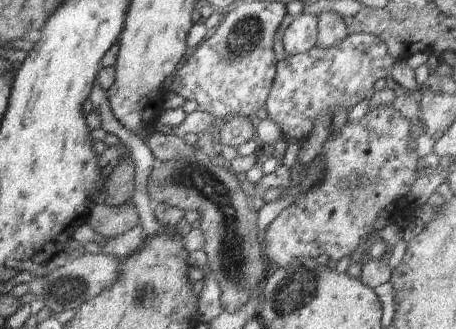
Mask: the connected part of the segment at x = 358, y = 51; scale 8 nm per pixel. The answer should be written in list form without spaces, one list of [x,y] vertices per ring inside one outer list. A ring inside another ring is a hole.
[[[367,33],[350,34],[347,39],[331,48],[311,48],[306,54],[289,55],[285,60],[278,62],[276,74],[272,83],[269,97],[265,102],[265,108],[269,113],[268,118],[275,122],[275,125],[285,134],[285,138],[293,138],[299,144],[305,142],[313,128],[315,118],[323,110],[343,110],[350,111],[361,100],[370,100],[375,94],[375,82],[380,78],[386,79],[391,76],[391,70],[395,68],[397,62],[402,58],[395,58],[389,54],[385,42],[379,36],[371,36]]]

